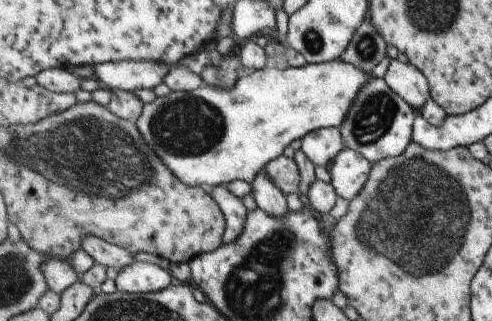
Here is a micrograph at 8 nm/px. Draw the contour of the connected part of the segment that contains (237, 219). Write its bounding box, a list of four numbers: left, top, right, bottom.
[211,185,249,243]

